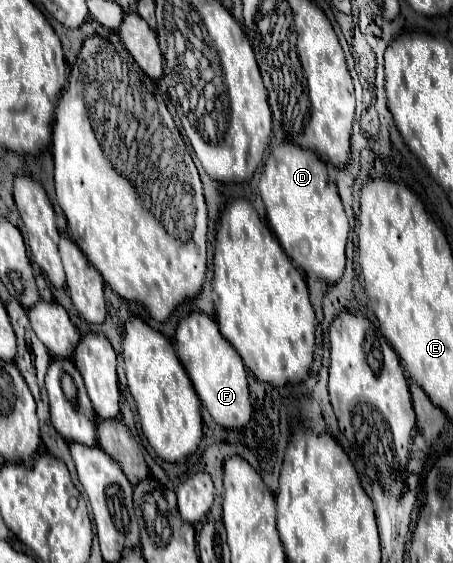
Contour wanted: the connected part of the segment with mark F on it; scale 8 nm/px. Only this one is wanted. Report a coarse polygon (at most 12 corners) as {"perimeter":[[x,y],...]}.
{"perimeter":[[192,311],[176,351],[214,421],[250,421],[248,373],[216,321]]}

